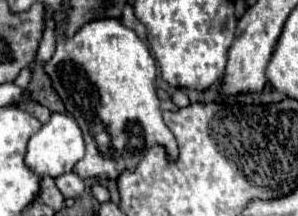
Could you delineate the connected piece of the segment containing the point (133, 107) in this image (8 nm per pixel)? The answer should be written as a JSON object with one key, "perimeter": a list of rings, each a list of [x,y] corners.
{"perimeter":[[[100,19],[84,25],[72,39],[62,37],[64,23],[58,27],[56,35],[56,53],[46,63],[46,73],[52,79],[52,85],[56,93],[62,97],[68,113],[72,113],[82,127],[84,141],[86,141],[86,155],[76,163],[74,171],[82,177],[94,177],[100,181],[118,181],[118,177],[124,171],[134,171],[134,155],[142,155],[142,145],[162,145],[166,149],[168,161],[178,159],[178,147],[174,141],[172,131],[166,127],[162,119],[160,99],[156,95],[156,61],[150,55],[148,47],[142,39],[136,37],[136,33],[128,27],[124,27],[116,19]]]}

